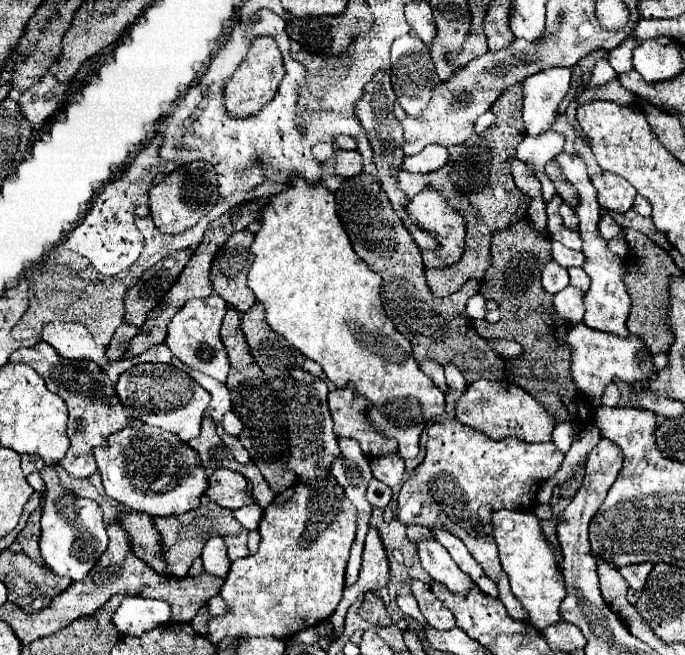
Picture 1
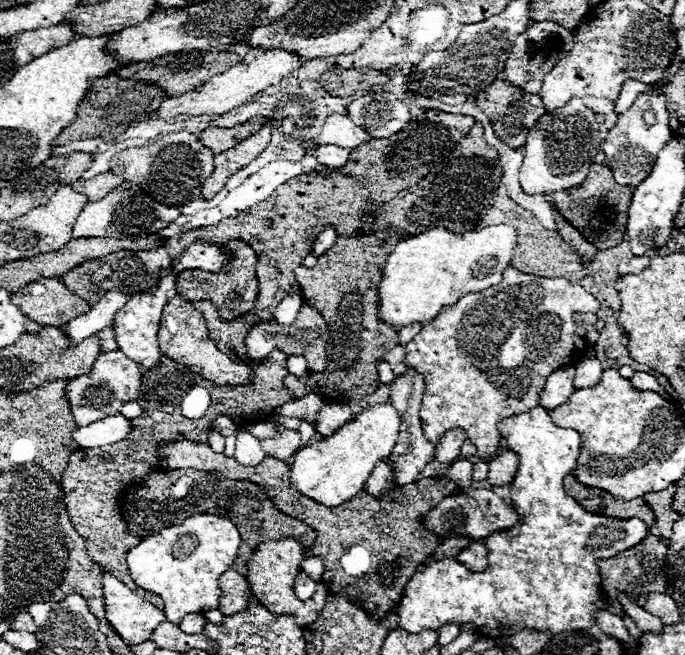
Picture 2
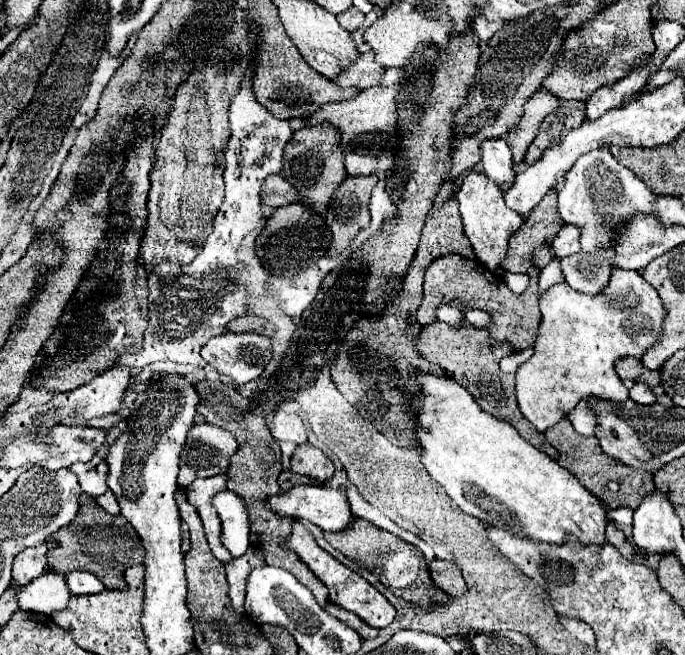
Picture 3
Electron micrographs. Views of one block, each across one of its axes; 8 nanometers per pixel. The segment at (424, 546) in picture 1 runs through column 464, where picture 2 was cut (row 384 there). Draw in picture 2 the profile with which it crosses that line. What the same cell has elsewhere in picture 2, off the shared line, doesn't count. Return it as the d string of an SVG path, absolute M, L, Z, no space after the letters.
M594 356L594 358L582 358L574 364L576 368L576 376L574 376L574 388L592 388L592 384L598 384L600 374L604 372L602 362Z

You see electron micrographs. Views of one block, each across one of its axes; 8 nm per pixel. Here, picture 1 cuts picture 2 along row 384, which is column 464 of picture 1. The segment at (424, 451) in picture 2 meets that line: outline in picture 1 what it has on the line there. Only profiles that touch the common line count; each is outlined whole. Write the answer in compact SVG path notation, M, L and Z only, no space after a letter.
M478 380L468 384L466 392L456 402L456 420L488 434L492 440L518 436L524 442L548 442L554 430L554 420L544 410L544 406L536 402L520 386L506 380L500 380L500 382Z

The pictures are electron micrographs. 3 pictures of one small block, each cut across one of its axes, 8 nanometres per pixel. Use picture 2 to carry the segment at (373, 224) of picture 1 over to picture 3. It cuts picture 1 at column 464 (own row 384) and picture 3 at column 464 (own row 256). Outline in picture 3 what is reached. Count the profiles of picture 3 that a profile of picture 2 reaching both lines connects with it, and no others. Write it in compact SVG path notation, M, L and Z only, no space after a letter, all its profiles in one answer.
M434 320L432 324L426 324L420 328L420 332L416 336L416 352L430 364L436 364L438 368L442 368L448 376L452 376L466 390L470 390L474 400L490 414L494 414L506 422L520 418L514 388L498 386L498 380L514 380L512 376L506 376L498 366L500 358L510 356L514 352L514 348L510 344L500 344L500 342L492 340L488 336L486 328L476 328L466 320L462 320L458 328L450 326L446 322Z

